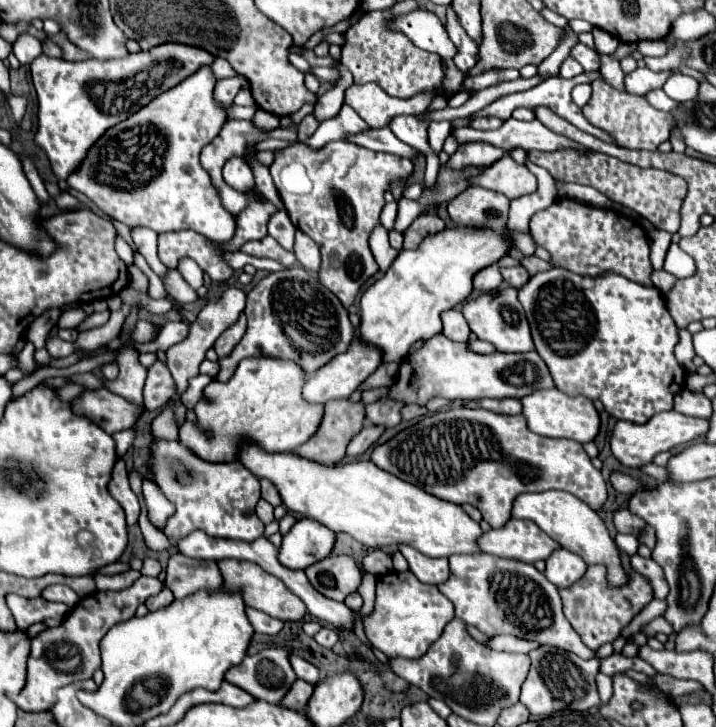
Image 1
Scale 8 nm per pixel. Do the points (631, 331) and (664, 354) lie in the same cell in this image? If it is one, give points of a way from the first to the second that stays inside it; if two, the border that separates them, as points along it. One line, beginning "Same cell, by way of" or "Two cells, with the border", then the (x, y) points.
Same cell, by way of (658, 349), (666, 349)

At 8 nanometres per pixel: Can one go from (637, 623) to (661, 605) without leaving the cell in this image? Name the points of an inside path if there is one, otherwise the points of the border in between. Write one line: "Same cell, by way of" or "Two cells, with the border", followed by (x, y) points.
Same cell, by way of (649, 613)

